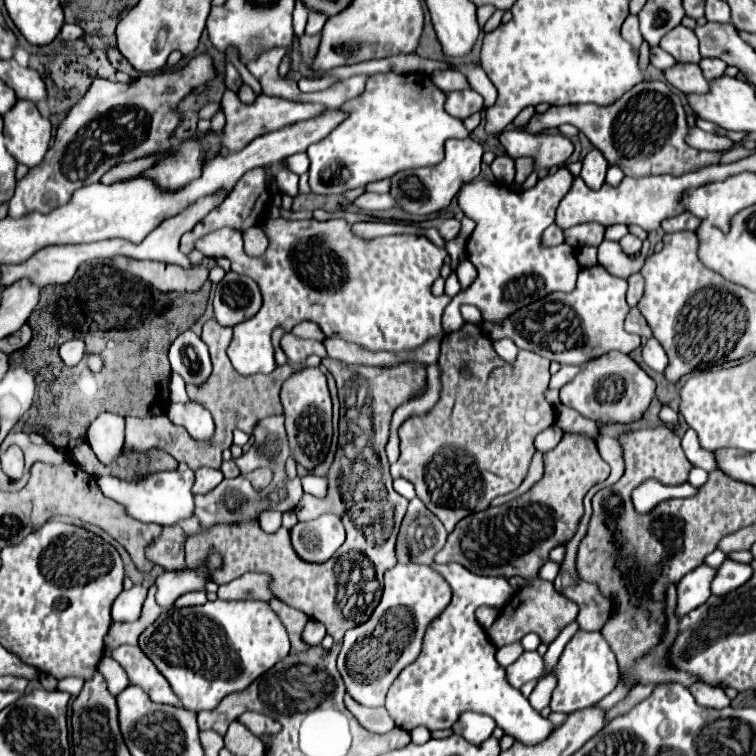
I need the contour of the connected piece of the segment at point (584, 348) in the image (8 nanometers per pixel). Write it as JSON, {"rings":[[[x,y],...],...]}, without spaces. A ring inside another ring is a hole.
{"rings":[[[604,266],[582,268],[578,274],[578,286],[574,292],[552,292],[534,304],[528,304],[504,318],[502,324],[482,322],[482,332],[490,340],[510,338],[518,348],[532,350],[548,360],[556,360],[560,364],[580,366],[586,360],[604,356],[612,350],[622,350],[630,354],[640,346],[640,336],[628,334],[624,330],[624,320],[630,312],[626,302],[628,282],[624,278],[616,278],[606,272]]]}

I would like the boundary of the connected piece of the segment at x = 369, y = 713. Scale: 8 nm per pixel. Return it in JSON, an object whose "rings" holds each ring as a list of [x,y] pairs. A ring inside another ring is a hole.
{"rings":[[[346,696],[344,702],[346,702],[346,708],[356,716],[356,720],[366,730],[372,730],[376,734],[384,734],[384,732],[390,732],[396,726],[394,720],[390,720],[390,714],[388,714],[386,708],[366,708],[366,706],[354,702],[352,696]]]}

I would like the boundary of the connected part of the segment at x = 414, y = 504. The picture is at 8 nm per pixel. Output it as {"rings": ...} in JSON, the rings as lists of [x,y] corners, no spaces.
{"rings":[[[420,498],[410,500],[408,512],[398,534],[398,562],[430,564],[434,554],[446,544],[446,530],[442,522],[422,504]]]}

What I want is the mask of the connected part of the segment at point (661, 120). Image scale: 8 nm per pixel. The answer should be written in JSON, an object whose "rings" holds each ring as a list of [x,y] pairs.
{"rings":[[[646,80],[628,90],[610,106],[552,106],[544,114],[534,114],[534,118],[522,130],[538,134],[544,130],[558,128],[560,124],[576,126],[600,152],[604,152],[608,164],[620,166],[626,176],[686,174],[716,164],[720,160],[720,152],[700,152],[684,142],[684,136],[688,134],[686,114],[680,98],[672,92],[666,82]]]}

